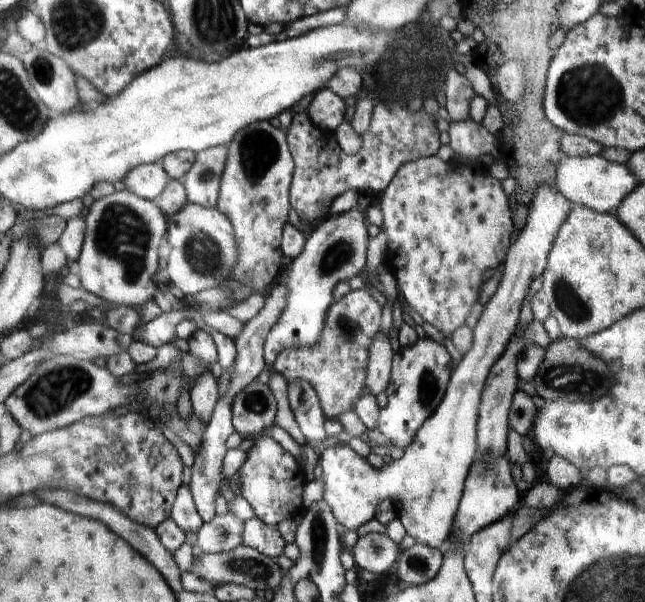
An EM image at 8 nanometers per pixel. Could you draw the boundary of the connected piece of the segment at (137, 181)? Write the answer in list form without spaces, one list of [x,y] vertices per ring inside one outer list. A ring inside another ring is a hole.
[[[145,164],[145,166],[137,166],[137,170],[131,170],[131,174],[127,174],[125,186],[129,192],[137,194],[139,198],[151,200],[157,196],[163,196],[165,188],[169,186],[169,176],[165,172],[165,168],[161,164]]]

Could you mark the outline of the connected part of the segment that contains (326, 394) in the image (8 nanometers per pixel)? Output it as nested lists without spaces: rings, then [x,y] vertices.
[[[351,290],[345,298],[333,302],[333,310],[329,310],[329,318],[319,342],[313,346],[301,346],[299,350],[283,350],[281,358],[277,358],[273,364],[275,372],[285,376],[287,382],[297,378],[309,380],[321,398],[327,420],[337,420],[337,416],[349,410],[355,412],[355,404],[367,388],[365,368],[369,362],[369,348],[381,332],[381,316],[383,308],[367,290]]]

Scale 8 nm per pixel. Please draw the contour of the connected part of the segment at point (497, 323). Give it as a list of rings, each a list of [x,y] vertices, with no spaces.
[[[541,184],[535,188],[525,224],[513,240],[513,246],[509,248],[509,254],[505,258],[501,286],[485,306],[473,330],[473,348],[467,350],[463,360],[457,364],[441,410],[437,410],[437,414],[433,414],[433,418],[425,422],[401,460],[395,460],[389,466],[377,470],[349,444],[327,448],[327,452],[319,456],[325,478],[325,500],[331,504],[337,522],[349,532],[355,532],[369,520],[375,520],[379,498],[391,498],[409,536],[413,536],[419,544],[431,546],[433,550],[445,550],[453,534],[457,514],[467,492],[467,482],[475,468],[475,458],[479,452],[477,422],[483,388],[493,366],[497,366],[497,362],[505,358],[505,352],[509,350],[509,344],[517,334],[515,326],[519,320],[521,304],[529,294],[529,284],[537,276],[545,274],[549,250],[553,250],[551,242],[555,238],[555,232],[565,224],[569,210],[571,204],[557,190],[557,186],[549,188]]]

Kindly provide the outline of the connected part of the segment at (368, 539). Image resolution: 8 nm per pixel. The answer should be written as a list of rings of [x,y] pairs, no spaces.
[[[367,534],[359,536],[359,542],[351,550],[355,558],[357,572],[373,572],[383,576],[387,570],[393,570],[393,564],[401,558],[401,548],[391,536],[385,534]]]

